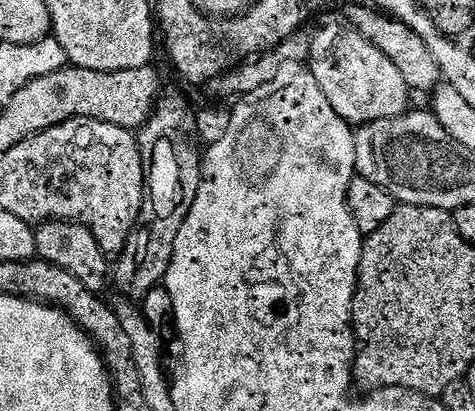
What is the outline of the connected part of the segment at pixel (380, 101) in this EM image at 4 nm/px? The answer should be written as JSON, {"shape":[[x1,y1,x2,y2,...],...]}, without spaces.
{"shape":[[348,21,325,22,317,31,312,31,307,65,315,80,319,80,319,88,323,88,323,96,327,96,331,108,335,108,335,112,339,112,339,116,343,116,343,120,354,128,366,126,375,120,394,118,410,109,411,91,407,80,403,80,403,72,399,72,399,68,391,64,390,58,383,56,383,52,379,52,379,48,375,48,375,44,371,44,371,40,350,26]]}

